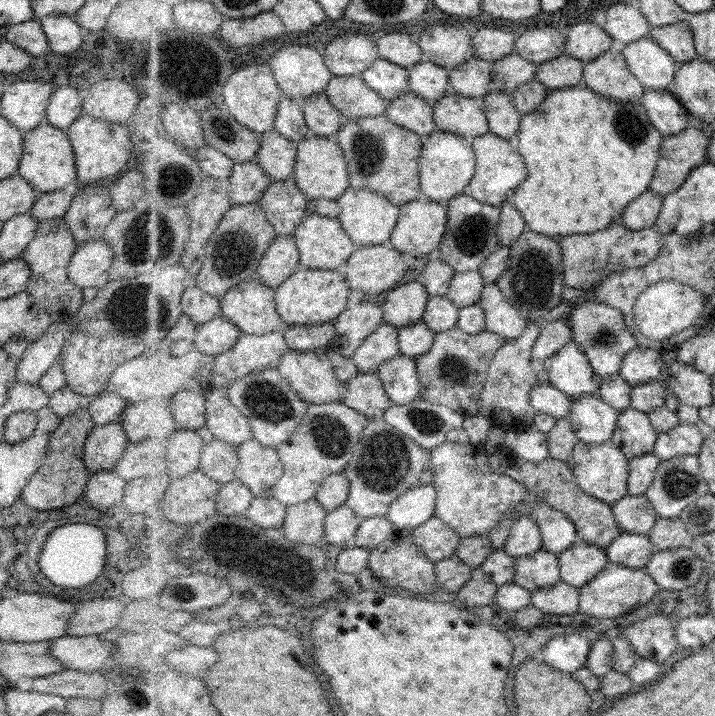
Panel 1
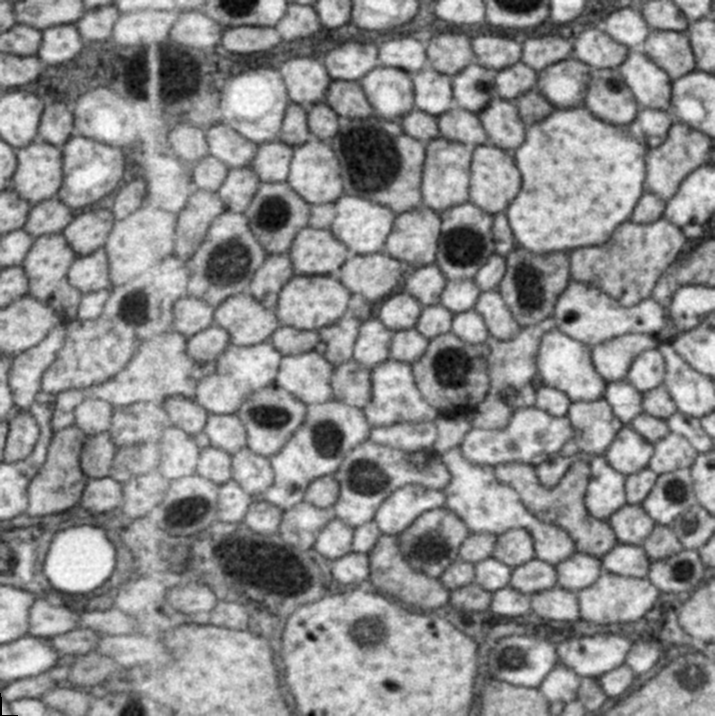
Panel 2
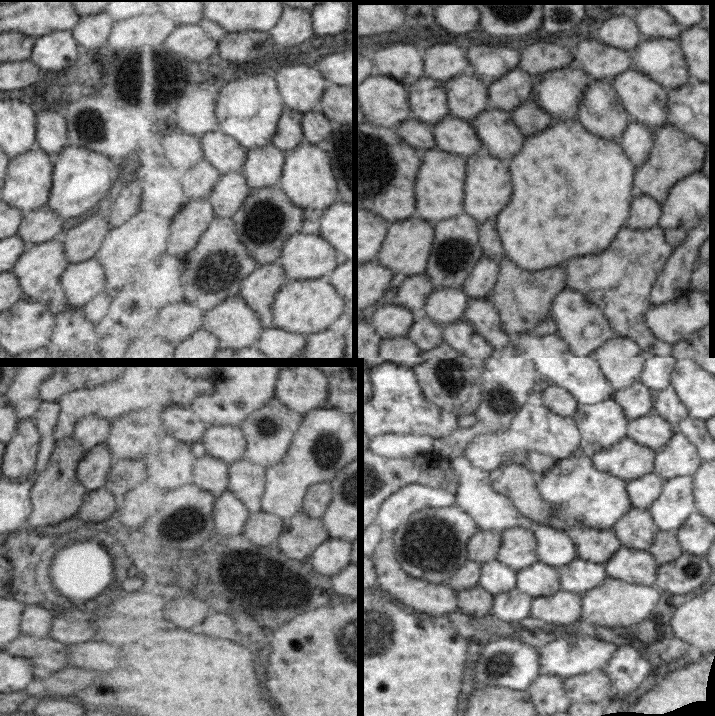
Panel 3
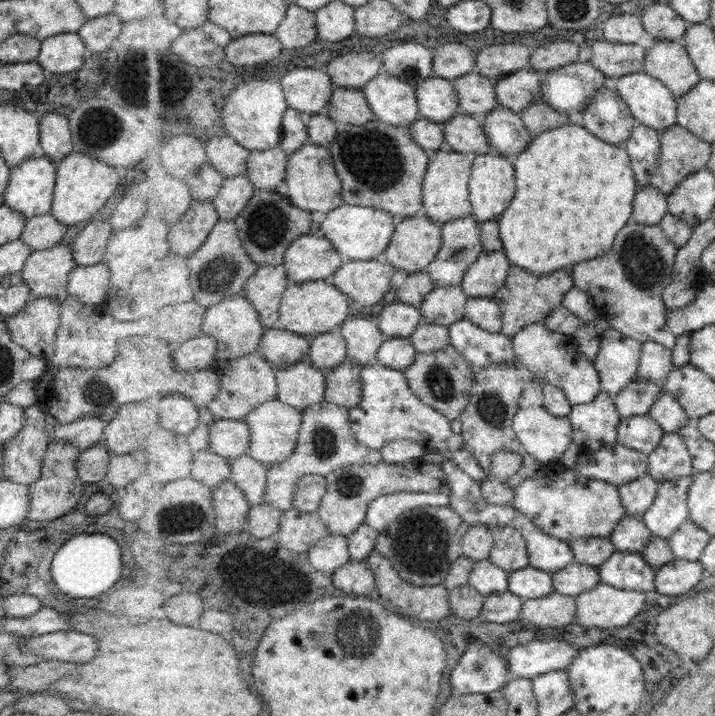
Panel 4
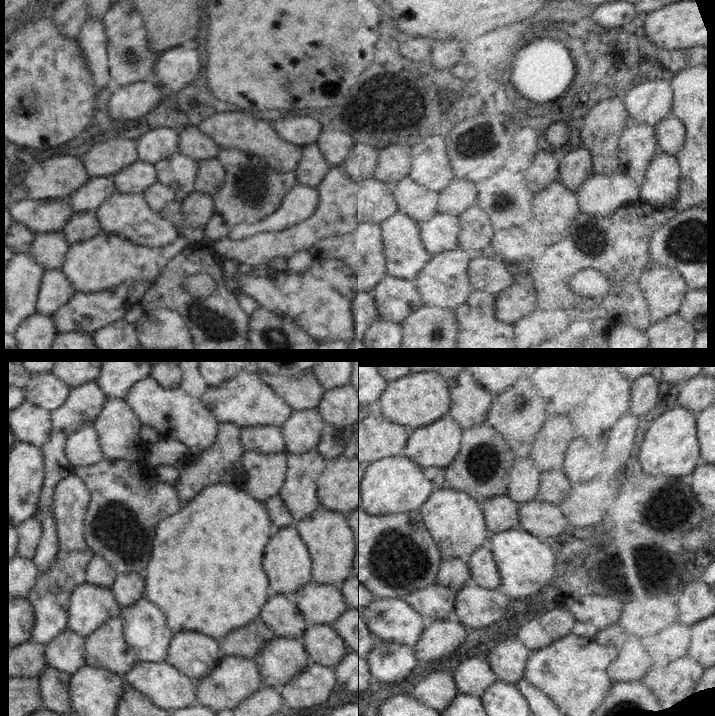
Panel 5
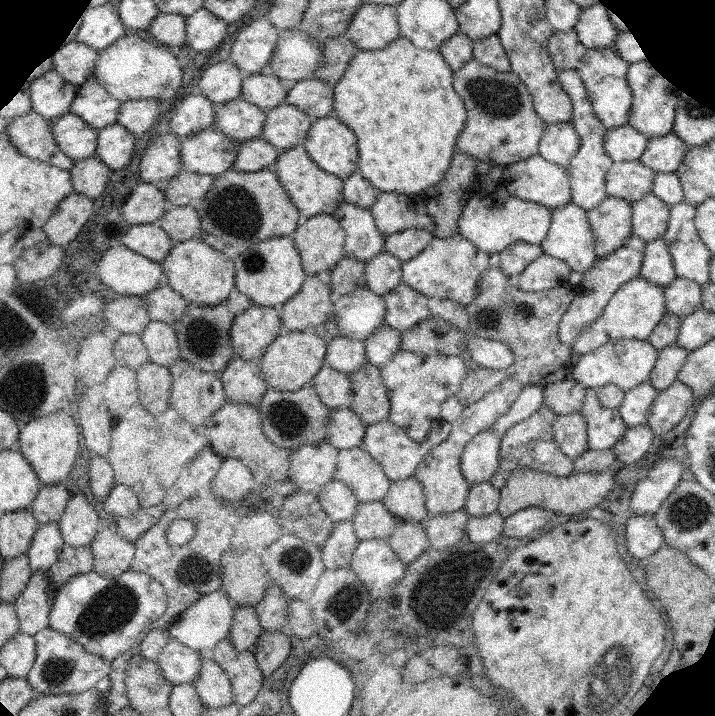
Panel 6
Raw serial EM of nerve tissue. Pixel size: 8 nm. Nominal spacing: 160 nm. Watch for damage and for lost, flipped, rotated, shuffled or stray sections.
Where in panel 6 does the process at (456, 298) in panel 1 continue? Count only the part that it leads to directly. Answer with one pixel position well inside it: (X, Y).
(384, 272)

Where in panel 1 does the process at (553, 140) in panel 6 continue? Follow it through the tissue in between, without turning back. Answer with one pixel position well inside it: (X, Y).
(644, 364)

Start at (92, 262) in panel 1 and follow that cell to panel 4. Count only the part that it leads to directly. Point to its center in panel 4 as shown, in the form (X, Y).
(90, 285)

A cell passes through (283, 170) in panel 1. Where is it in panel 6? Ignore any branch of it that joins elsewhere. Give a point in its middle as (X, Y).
(166, 304)

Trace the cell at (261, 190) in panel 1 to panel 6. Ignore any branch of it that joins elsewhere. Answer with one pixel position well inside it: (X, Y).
(163, 345)

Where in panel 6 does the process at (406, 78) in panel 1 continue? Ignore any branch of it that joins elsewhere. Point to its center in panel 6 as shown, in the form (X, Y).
(212, 152)

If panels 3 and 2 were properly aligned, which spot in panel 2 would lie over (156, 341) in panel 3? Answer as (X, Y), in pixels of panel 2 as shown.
(162, 339)

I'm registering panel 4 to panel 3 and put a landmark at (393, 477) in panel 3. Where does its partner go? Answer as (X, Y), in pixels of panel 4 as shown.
(387, 477)

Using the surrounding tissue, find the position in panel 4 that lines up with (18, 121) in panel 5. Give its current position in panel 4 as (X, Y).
(624, 672)

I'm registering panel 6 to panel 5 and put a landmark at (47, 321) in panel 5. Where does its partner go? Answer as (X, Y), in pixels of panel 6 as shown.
(646, 231)

